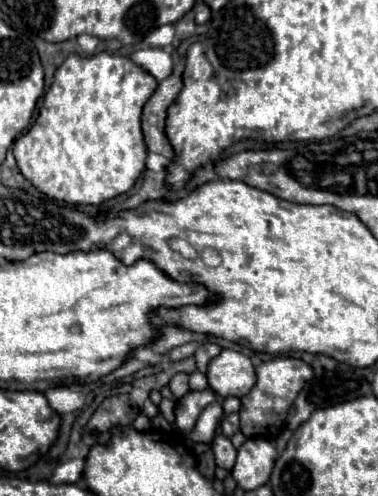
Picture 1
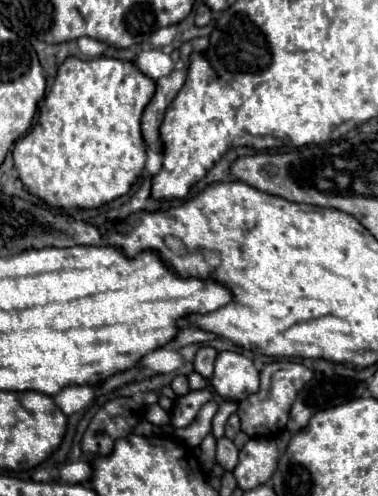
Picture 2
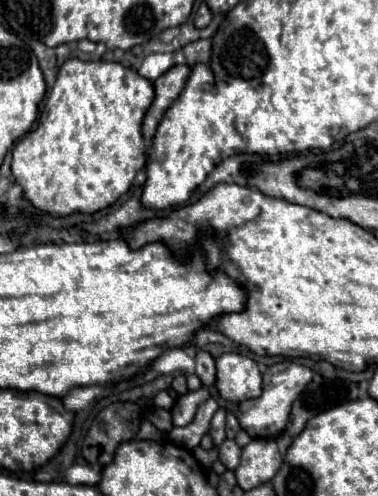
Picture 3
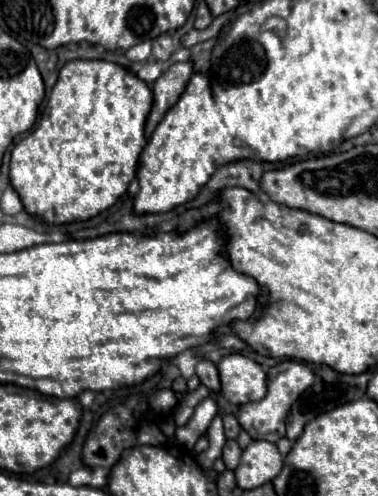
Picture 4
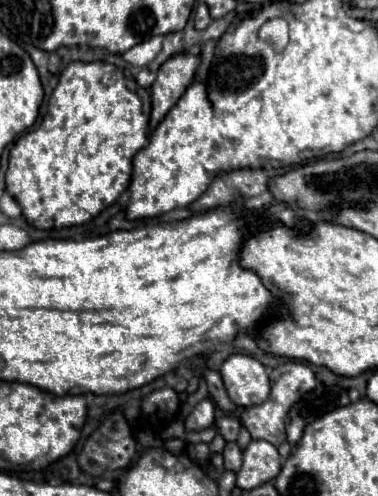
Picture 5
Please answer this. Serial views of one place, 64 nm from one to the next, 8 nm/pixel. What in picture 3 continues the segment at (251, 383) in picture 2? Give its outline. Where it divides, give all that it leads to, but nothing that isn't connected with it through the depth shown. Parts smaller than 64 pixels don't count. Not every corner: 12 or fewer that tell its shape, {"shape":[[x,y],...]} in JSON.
{"shape":[[236,352],[216,360],[216,388],[228,402],[256,398],[262,374]]}

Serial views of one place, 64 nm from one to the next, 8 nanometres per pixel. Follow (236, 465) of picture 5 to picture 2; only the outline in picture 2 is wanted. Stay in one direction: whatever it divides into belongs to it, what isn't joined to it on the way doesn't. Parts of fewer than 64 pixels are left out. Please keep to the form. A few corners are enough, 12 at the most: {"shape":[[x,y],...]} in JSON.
{"shape":[[228,438],[216,440],[216,462],[224,470],[238,464],[238,448]]}

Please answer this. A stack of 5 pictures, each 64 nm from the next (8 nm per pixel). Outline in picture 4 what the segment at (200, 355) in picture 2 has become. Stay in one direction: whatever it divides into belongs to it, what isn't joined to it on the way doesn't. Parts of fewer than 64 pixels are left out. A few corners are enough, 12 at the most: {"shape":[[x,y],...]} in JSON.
{"shape":[[200,358],[196,374],[210,390],[220,390],[216,364]]}

